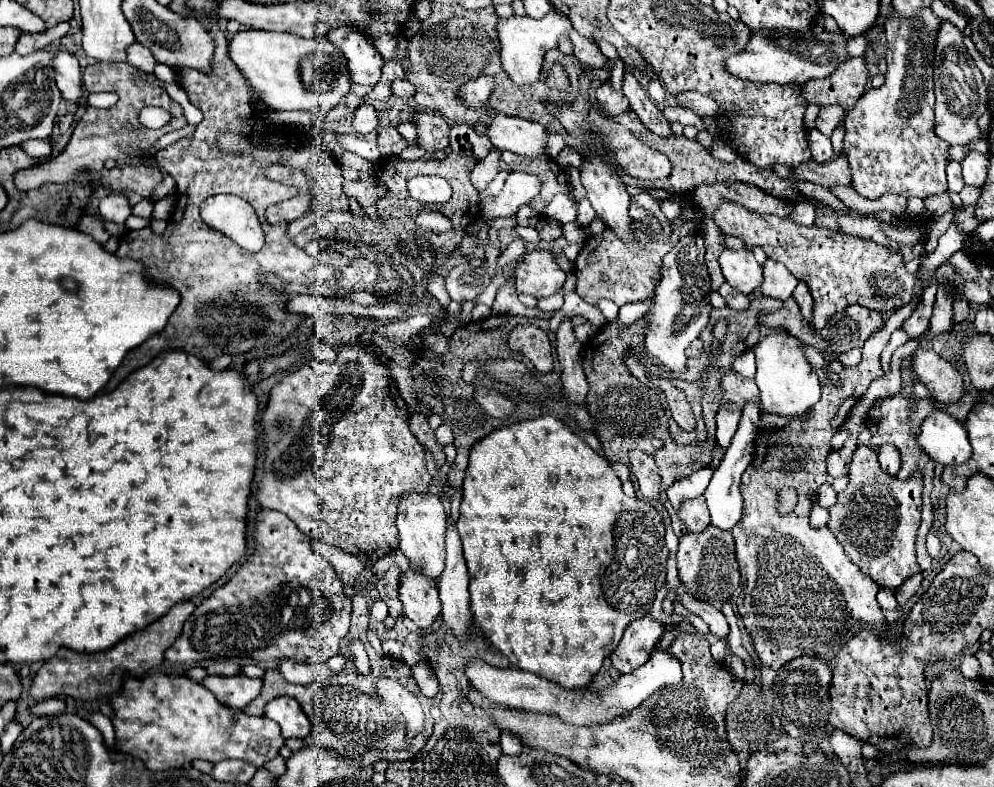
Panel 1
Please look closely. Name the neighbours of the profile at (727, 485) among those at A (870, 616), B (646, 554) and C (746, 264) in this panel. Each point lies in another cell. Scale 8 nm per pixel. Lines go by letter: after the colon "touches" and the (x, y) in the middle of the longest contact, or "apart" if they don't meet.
A: touches (742, 475)
B: apart
C: apart

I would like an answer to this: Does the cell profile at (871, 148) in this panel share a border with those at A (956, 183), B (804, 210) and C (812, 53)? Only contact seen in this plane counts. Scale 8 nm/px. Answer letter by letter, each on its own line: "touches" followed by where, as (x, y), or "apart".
A: touches (946, 175)
B: apart
C: apart

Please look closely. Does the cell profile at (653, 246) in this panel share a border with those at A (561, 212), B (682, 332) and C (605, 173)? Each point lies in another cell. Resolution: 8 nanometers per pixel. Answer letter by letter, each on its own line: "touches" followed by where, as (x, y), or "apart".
A: apart
B: touches (666, 254)
C: touches (621, 241)

